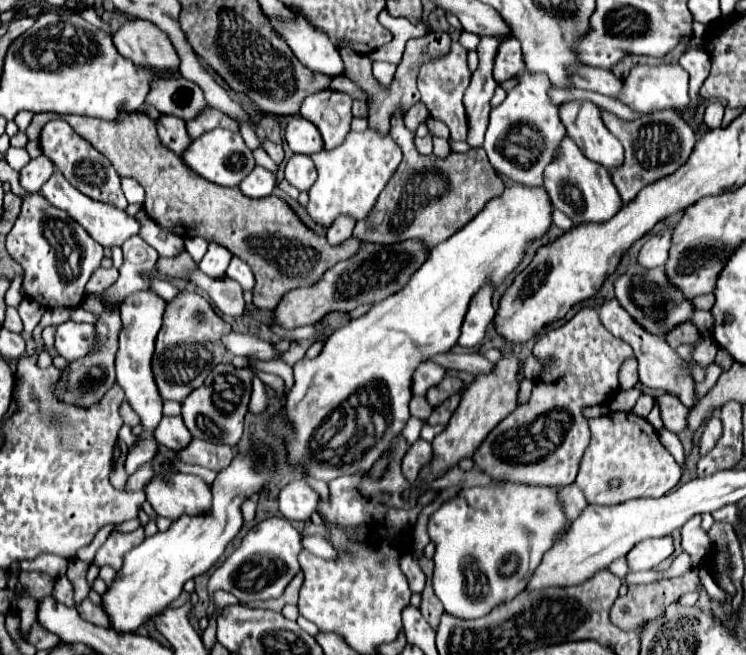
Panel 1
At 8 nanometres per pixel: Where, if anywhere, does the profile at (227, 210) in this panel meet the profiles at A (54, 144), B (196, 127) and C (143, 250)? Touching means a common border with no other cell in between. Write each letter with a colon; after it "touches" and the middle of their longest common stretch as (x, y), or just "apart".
A: touches (93, 146)
B: apart
C: apart

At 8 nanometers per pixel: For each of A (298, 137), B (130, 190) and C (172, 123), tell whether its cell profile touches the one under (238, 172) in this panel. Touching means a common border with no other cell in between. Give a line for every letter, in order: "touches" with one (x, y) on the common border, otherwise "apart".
A: apart
B: apart
C: touches (185, 147)

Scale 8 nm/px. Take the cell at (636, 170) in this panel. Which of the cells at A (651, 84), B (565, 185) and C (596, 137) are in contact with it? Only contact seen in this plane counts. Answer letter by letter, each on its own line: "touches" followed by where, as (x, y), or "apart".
A: touches (661, 109)
B: touches (615, 187)
C: touches (614, 137)

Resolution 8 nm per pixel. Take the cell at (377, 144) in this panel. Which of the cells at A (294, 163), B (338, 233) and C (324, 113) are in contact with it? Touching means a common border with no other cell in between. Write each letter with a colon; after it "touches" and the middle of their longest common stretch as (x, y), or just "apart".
A: touches (316, 171)
B: touches (340, 214)
C: touches (339, 143)

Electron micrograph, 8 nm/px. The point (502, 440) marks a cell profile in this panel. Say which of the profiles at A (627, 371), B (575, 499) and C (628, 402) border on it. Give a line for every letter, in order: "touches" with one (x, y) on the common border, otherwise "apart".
A: touches (620, 370)
B: touches (566, 485)
C: touches (613, 395)

